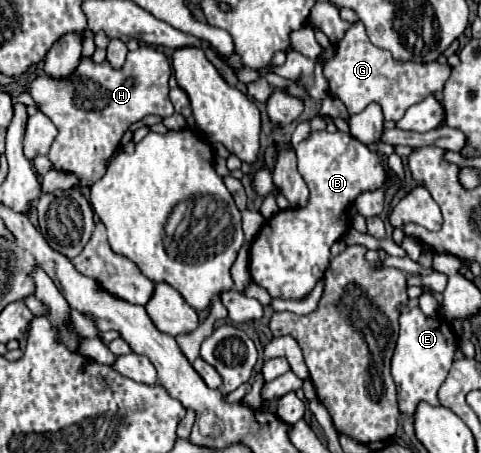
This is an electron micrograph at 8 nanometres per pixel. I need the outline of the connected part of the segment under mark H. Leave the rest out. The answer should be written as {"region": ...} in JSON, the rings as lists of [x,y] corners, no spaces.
{"region":[[[141,43],[139,49],[129,51],[121,69],[111,69],[107,61],[93,63],[91,57],[83,57],[69,79],[37,75],[27,91],[59,129],[59,137],[49,151],[53,169],[73,173],[77,177],[75,187],[91,187],[99,181],[105,175],[107,159],[119,149],[123,133],[127,133],[135,121],[151,113],[161,117],[175,113],[169,101],[171,73],[167,55]]]}

